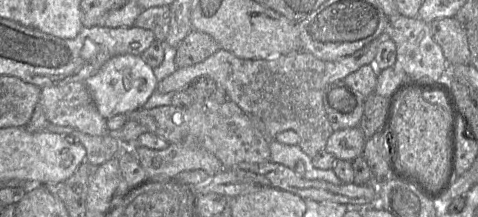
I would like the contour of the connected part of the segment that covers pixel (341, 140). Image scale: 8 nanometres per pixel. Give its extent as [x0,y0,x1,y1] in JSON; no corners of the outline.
[326,127,365,162]

